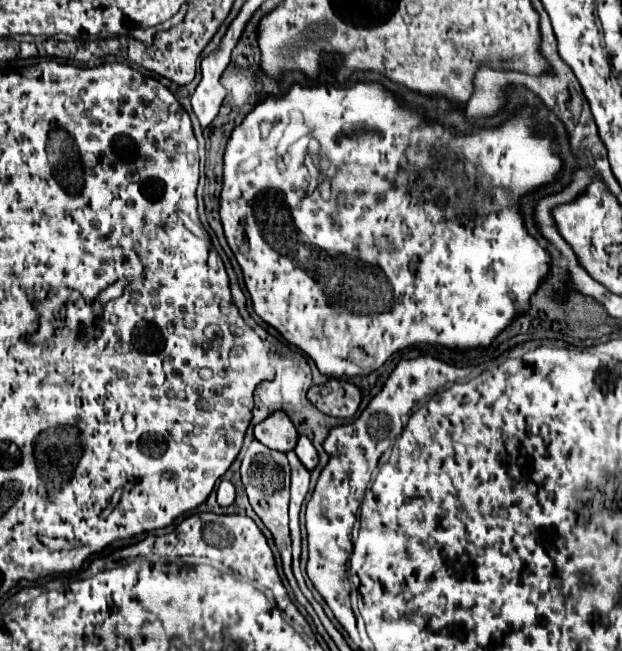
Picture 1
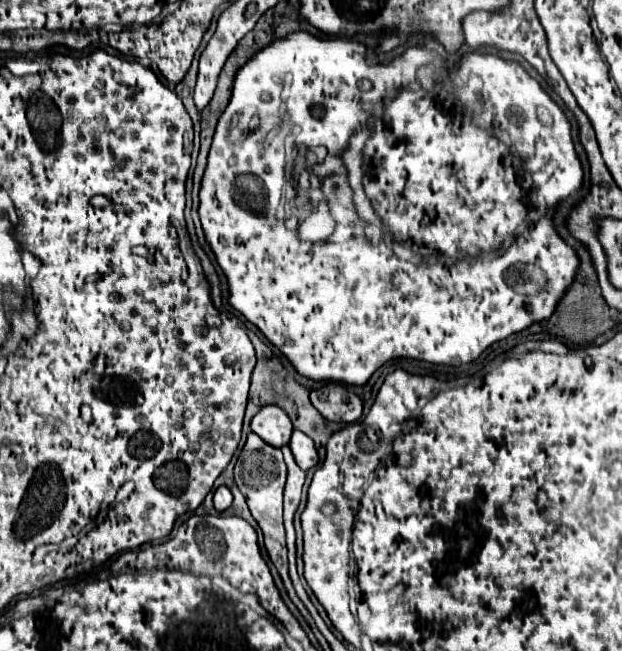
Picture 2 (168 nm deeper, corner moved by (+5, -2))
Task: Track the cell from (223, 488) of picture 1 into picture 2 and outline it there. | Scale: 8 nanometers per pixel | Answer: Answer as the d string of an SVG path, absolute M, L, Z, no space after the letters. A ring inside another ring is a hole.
M219 486L219 488L215 490L215 496L213 496L215 510L217 510L217 512L223 512L223 510L227 510L227 508L231 506L231 502L233 502L233 494L229 492L229 488L227 488L227 486Z

